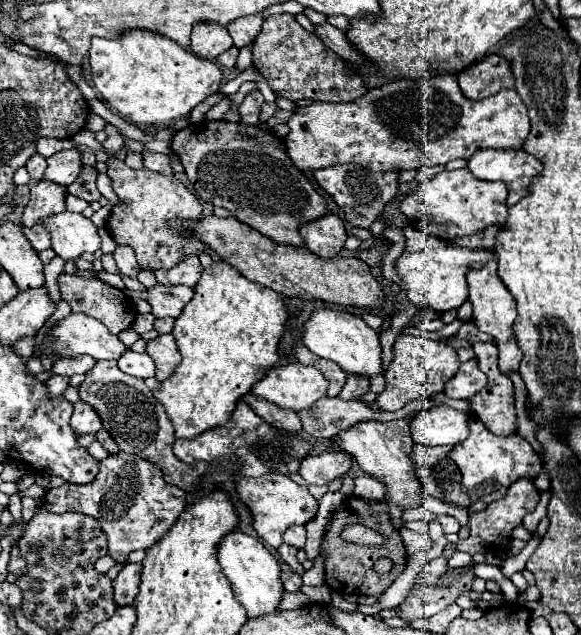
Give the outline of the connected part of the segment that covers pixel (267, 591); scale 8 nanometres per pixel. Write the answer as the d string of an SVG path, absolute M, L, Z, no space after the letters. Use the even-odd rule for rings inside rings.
M240 530L234 534L228 534L218 548L218 562L222 566L222 572L232 584L236 600L246 608L246 616L258 618L264 614L278 612L278 604L282 600L284 588L280 582L280 564L278 560L264 548L264 544L258 538L252 538Z

